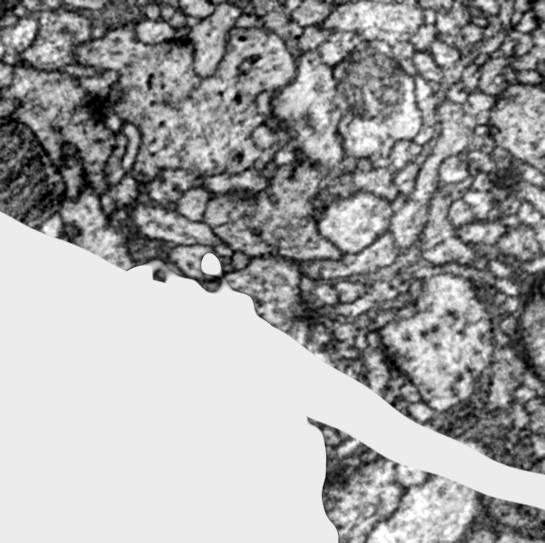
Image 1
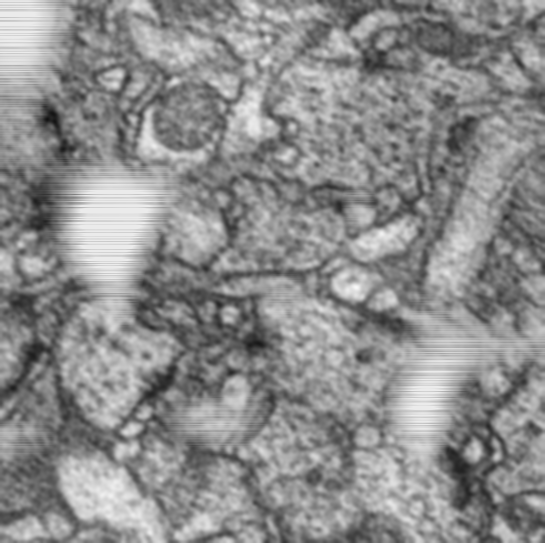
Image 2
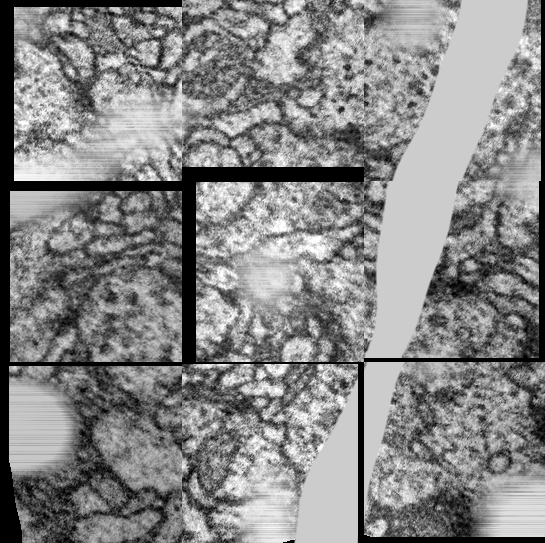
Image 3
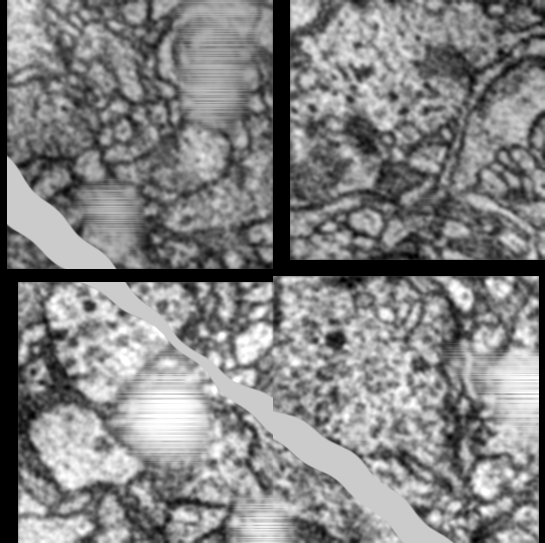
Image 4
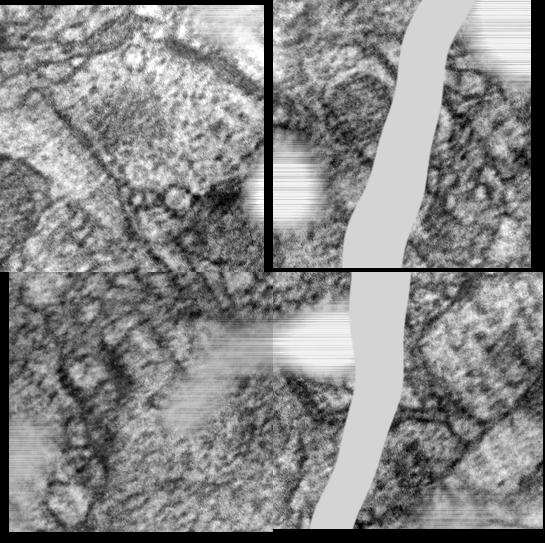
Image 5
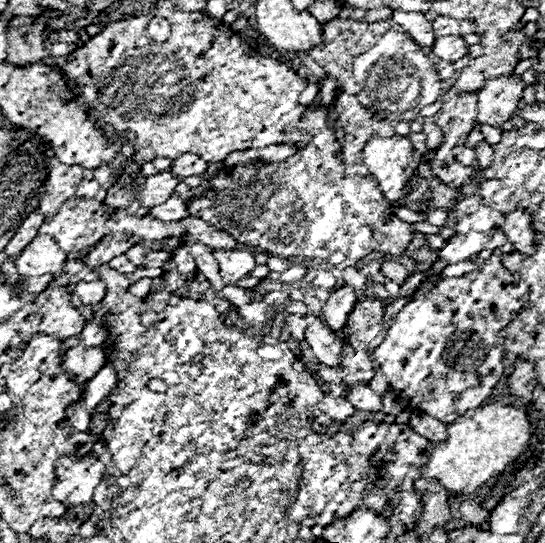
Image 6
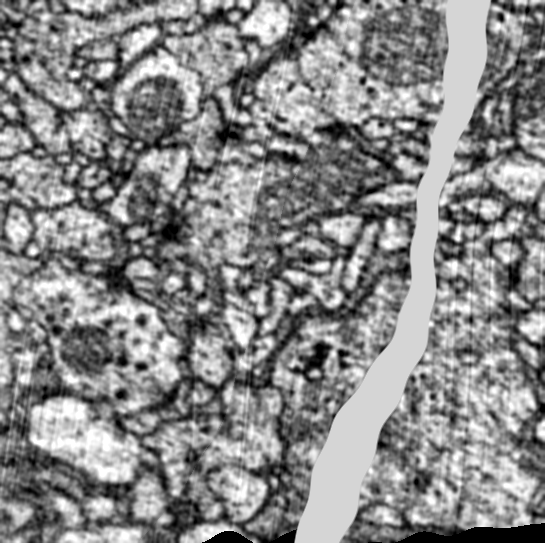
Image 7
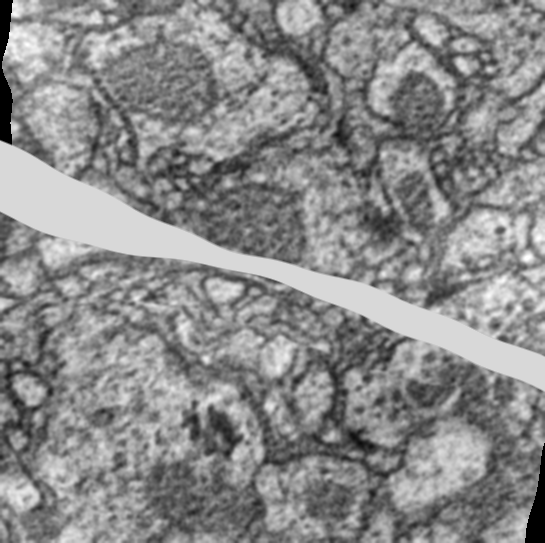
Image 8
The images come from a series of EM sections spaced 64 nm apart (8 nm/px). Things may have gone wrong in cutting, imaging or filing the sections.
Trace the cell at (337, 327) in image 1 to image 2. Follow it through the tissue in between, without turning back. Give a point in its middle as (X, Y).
(214, 352)

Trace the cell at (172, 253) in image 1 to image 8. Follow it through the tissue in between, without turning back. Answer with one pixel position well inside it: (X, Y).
(218, 290)

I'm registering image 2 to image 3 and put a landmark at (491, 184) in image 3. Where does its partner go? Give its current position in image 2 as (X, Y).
(417, 222)

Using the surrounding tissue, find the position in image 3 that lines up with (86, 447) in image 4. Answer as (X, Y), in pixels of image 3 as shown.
(144, 444)

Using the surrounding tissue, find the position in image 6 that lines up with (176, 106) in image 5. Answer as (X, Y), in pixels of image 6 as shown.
(202, 77)

